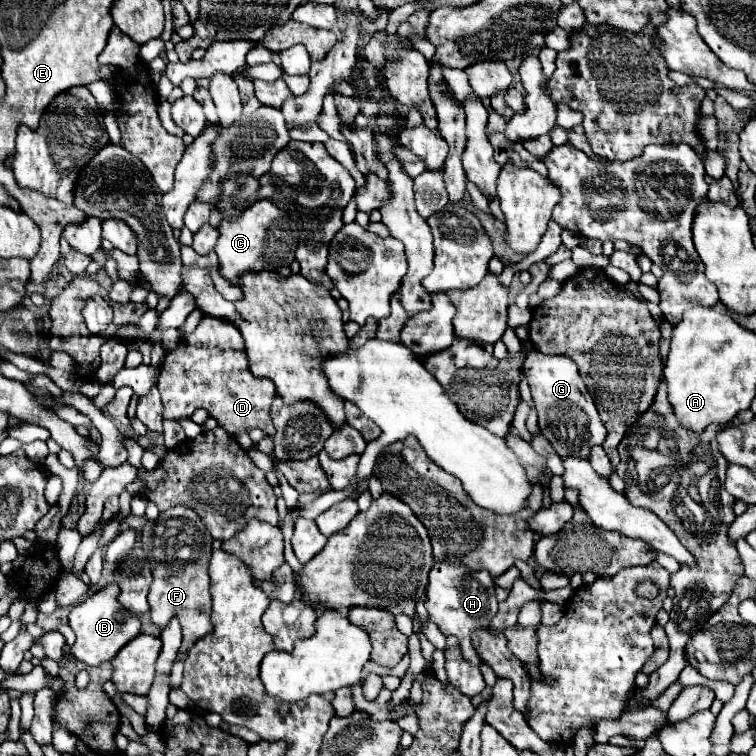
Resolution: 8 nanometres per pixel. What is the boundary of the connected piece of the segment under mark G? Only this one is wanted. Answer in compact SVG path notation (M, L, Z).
M533 349L523 365L523 373L527 377L535 409L539 413L539 429L549 439L557 455L563 459L589 459L589 449L605 441L607 429L599 419L595 401L589 395L573 359L563 355L545 355Z

